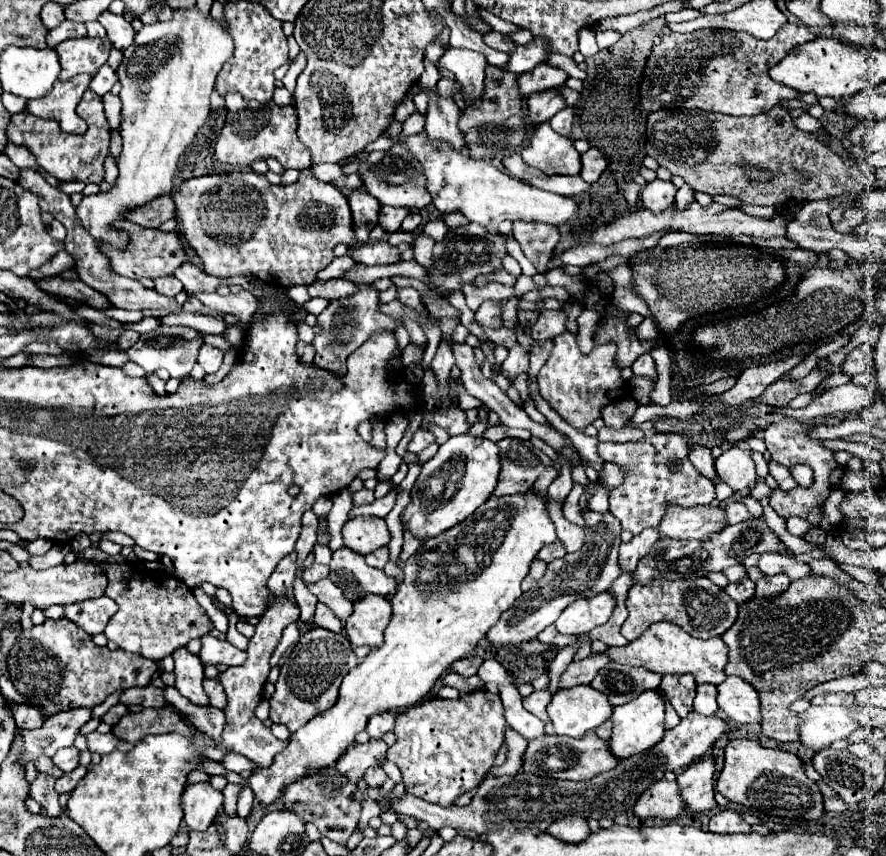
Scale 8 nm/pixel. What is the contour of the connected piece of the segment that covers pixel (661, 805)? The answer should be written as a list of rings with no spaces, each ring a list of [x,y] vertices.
[[[669,771],[661,781],[655,781],[649,789],[641,793],[635,803],[635,813],[639,817],[661,817],[673,821],[683,813],[683,799],[677,789],[677,775]]]

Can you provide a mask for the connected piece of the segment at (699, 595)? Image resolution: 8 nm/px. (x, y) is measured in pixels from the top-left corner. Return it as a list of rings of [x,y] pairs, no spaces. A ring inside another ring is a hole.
[[[707,577],[677,579],[677,581],[649,581],[645,585],[635,585],[627,597],[629,617],[621,627],[621,635],[627,641],[637,639],[649,625],[657,621],[667,621],[681,627],[685,633],[697,639],[711,639],[723,635],[737,619],[739,605],[713,581]]]

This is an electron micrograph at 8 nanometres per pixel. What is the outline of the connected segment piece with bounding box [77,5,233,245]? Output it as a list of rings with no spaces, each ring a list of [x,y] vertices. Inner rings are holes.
[[[197,5],[187,9],[177,9],[173,19],[165,23],[143,25],[137,33],[133,45],[123,51],[123,61],[117,67],[119,81],[123,85],[119,97],[123,101],[123,115],[121,115],[121,137],[123,137],[123,151],[117,161],[119,177],[113,183],[109,193],[89,195],[77,207],[77,215],[83,227],[95,239],[107,239],[113,245],[125,245],[127,235],[123,231],[113,229],[109,223],[123,219],[123,211],[129,207],[145,205],[161,195],[169,195],[175,187],[175,171],[177,161],[193,141],[199,127],[205,123],[209,115],[209,95],[215,87],[215,77],[221,71],[223,63],[229,61],[233,55],[233,39],[225,27],[221,27],[211,15],[203,15]]]

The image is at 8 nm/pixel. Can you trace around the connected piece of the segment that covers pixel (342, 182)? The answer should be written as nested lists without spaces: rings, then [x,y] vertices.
[[[353,173],[353,175],[349,175],[349,177],[333,179],[333,181],[331,181],[331,185],[339,187],[339,189],[343,189],[343,187],[347,187],[347,189],[359,189],[363,183],[359,181],[359,175],[357,175],[357,173]]]

